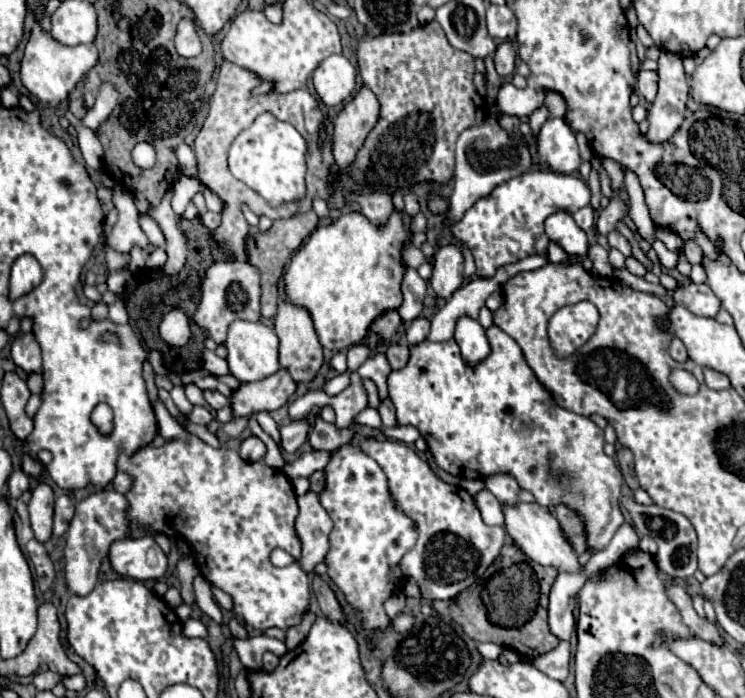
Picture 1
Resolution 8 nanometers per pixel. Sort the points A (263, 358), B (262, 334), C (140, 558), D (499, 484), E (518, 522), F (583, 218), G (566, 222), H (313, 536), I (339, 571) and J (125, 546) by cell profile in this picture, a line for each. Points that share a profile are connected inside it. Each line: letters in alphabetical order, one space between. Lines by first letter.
A B
C J
D
E
F
G
H
I

